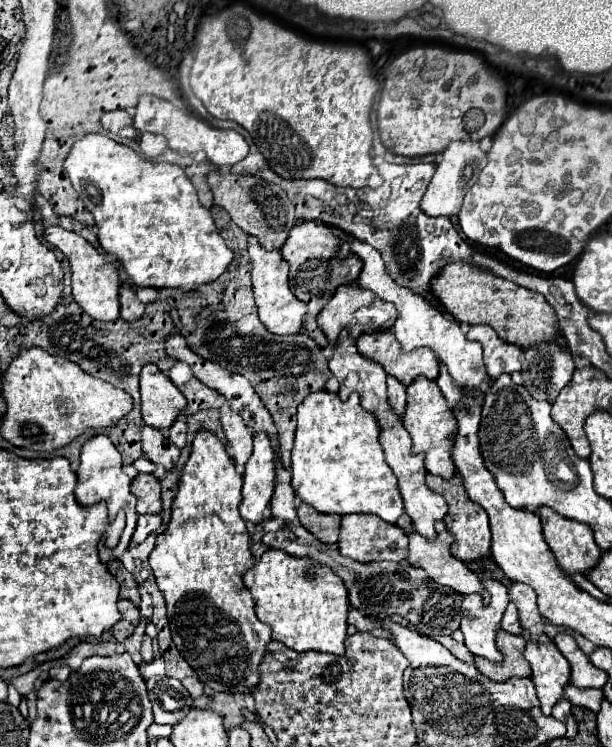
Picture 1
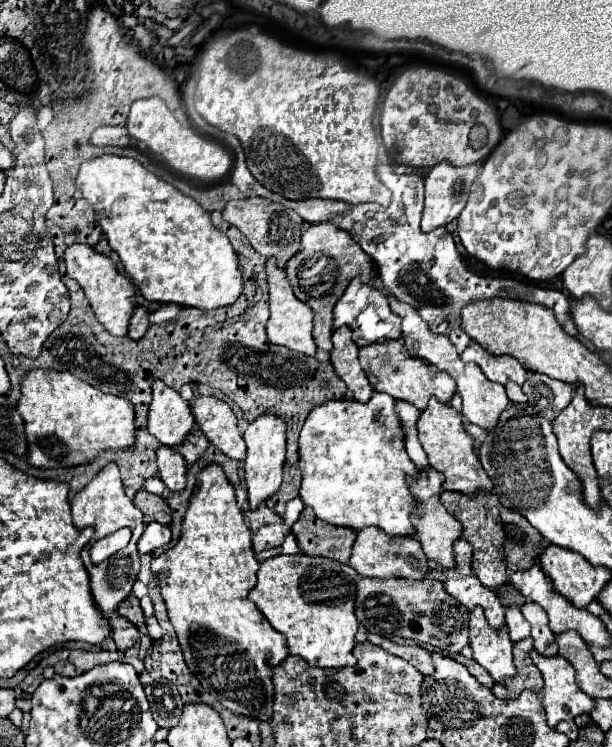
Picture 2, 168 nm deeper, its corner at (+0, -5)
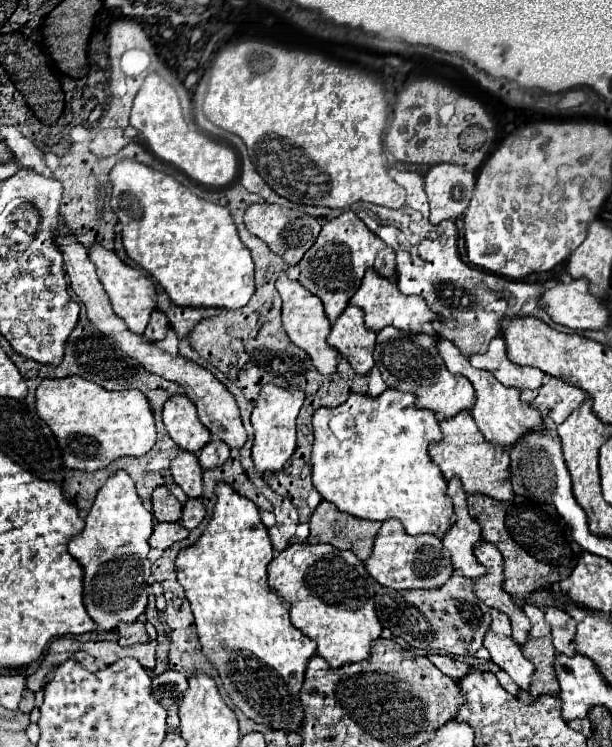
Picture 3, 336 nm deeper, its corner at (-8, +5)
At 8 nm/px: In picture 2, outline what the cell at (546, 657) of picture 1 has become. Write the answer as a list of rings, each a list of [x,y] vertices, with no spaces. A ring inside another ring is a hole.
[[[531,652],[531,660],[543,674],[541,702],[547,712],[547,724],[555,728],[561,720],[573,720],[579,714],[593,710],[593,698],[575,684],[573,666],[561,656],[541,656]]]

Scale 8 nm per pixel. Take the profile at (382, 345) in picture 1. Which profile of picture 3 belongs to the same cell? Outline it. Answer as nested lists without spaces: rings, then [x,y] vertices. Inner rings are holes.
[[[383,328],[383,332],[377,334],[377,346],[373,356],[385,384],[399,392],[411,392],[415,396],[417,408],[433,410],[443,420],[463,410],[471,412],[471,404],[475,404],[475,392],[471,388],[471,382],[463,376],[447,372],[443,358],[439,356],[435,336],[403,332],[399,328]]]

